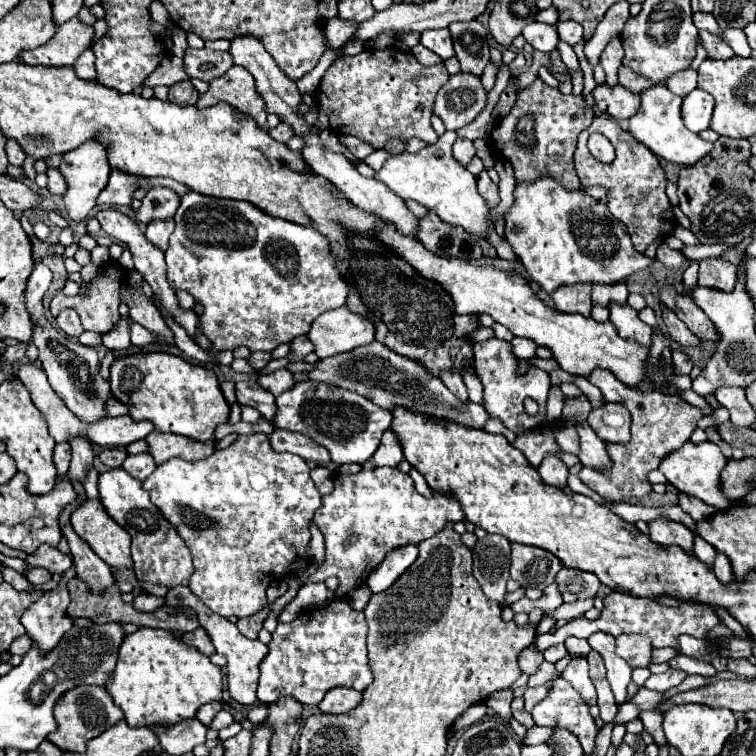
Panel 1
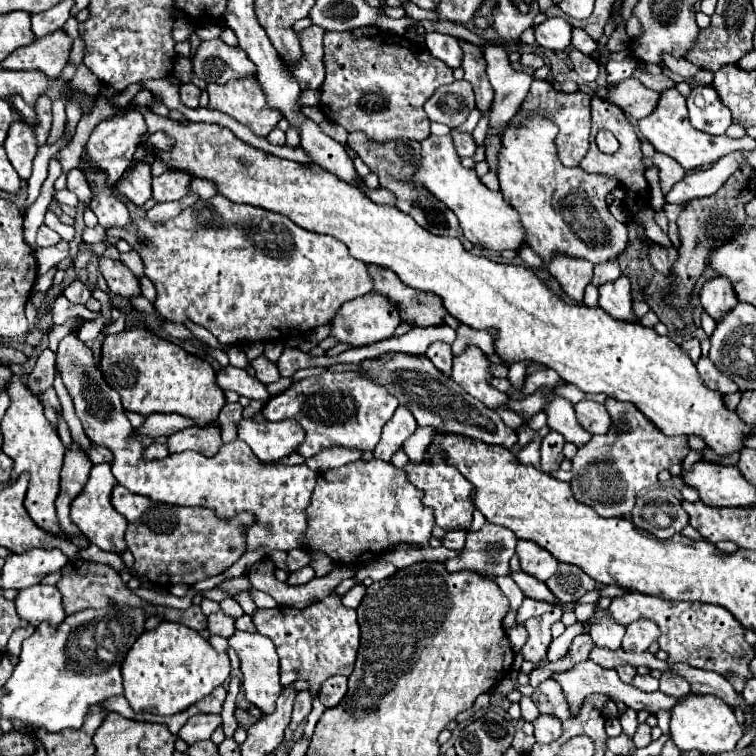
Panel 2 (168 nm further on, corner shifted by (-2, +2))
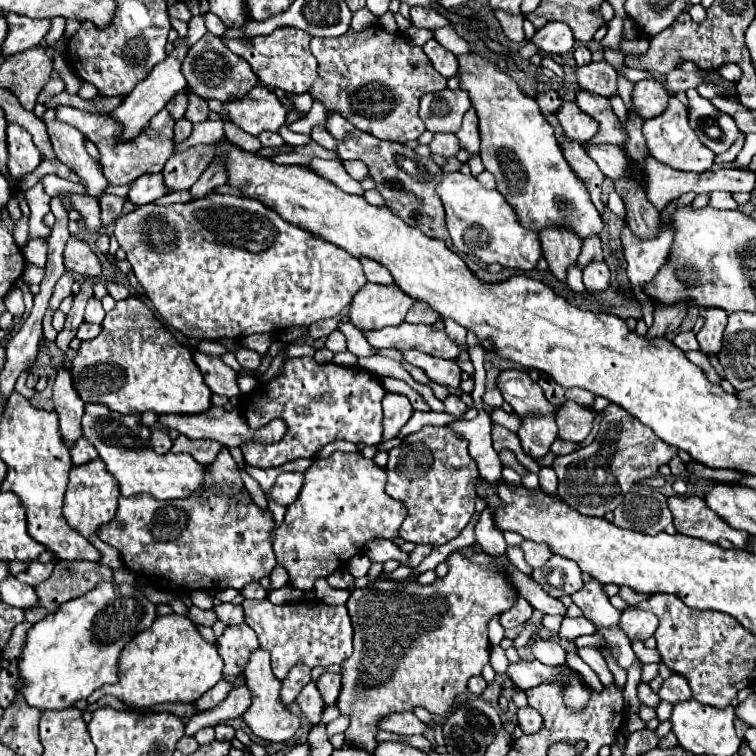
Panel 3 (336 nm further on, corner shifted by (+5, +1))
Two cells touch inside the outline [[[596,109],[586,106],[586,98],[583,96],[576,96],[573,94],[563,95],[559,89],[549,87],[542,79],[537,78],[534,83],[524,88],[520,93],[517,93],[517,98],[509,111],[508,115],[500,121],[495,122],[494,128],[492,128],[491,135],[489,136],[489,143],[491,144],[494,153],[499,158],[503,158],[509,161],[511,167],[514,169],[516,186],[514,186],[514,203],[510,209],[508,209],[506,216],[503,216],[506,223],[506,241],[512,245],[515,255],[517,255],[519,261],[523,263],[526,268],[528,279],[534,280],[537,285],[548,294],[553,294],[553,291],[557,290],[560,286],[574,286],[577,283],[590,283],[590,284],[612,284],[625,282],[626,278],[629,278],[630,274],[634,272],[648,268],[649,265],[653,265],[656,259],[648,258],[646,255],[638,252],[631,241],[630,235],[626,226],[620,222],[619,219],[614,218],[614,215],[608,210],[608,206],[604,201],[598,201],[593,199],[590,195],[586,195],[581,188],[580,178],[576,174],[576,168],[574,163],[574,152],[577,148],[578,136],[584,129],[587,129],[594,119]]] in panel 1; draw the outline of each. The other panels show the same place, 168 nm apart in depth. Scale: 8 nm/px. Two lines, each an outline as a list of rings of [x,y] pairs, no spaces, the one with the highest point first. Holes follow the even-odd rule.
[[[542,79],[517,93],[508,115],[495,122],[489,136],[494,153],[509,161],[517,183],[530,183],[543,176],[556,179],[568,191],[581,188],[576,174],[574,152],[578,136],[594,119],[596,109],[586,106],[586,98],[573,94],[563,95],[559,89],[549,87]]]
[[[543,176],[536,179],[534,182],[530,183],[517,183],[514,186],[514,203],[510,209],[508,209],[506,216],[503,216],[506,223],[506,241],[512,245],[515,255],[517,255],[519,261],[523,263],[526,268],[528,279],[534,280],[537,285],[543,289],[548,294],[553,294],[553,291],[557,290],[560,286],[574,286],[577,283],[590,283],[590,284],[612,284],[625,282],[626,278],[629,278],[630,274],[634,272],[648,268],[649,265],[653,265],[656,259],[648,258],[646,255],[638,252],[631,241],[630,235],[626,226],[620,222],[619,219],[614,218],[614,215],[608,210],[608,206],[605,205],[604,201],[598,201],[593,199],[590,195],[586,195],[583,188],[577,191],[568,191],[562,184],[560,184],[556,179],[550,176]]]

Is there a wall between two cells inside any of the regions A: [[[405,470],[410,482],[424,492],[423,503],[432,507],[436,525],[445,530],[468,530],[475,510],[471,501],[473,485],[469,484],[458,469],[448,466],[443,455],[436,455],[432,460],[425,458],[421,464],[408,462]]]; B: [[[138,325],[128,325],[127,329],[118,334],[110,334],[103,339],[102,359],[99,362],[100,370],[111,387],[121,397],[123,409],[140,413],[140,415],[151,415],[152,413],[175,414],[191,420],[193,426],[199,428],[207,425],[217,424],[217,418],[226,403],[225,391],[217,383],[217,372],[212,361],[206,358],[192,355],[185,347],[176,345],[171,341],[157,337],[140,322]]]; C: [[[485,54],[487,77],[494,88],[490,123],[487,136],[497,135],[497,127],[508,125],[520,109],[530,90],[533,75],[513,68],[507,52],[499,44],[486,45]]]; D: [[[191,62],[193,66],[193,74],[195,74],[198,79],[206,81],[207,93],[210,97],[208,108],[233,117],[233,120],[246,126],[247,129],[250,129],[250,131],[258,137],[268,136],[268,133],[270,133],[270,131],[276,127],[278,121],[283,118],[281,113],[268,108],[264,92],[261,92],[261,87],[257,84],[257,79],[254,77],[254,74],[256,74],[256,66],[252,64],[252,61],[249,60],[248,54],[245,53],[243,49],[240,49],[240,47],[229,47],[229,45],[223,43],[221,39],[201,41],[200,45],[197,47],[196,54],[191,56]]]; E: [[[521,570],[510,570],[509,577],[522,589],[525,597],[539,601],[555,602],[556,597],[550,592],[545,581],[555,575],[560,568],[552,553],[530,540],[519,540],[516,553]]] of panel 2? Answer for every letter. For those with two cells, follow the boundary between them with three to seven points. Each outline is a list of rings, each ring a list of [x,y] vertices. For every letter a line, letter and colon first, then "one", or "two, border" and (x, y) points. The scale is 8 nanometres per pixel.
A: one
B: one
C: one
D: two, border (253, 76), (231, 78), (222, 84), (217, 82), (206, 83)
E: two, border (521, 571), (533, 577), (544, 583)

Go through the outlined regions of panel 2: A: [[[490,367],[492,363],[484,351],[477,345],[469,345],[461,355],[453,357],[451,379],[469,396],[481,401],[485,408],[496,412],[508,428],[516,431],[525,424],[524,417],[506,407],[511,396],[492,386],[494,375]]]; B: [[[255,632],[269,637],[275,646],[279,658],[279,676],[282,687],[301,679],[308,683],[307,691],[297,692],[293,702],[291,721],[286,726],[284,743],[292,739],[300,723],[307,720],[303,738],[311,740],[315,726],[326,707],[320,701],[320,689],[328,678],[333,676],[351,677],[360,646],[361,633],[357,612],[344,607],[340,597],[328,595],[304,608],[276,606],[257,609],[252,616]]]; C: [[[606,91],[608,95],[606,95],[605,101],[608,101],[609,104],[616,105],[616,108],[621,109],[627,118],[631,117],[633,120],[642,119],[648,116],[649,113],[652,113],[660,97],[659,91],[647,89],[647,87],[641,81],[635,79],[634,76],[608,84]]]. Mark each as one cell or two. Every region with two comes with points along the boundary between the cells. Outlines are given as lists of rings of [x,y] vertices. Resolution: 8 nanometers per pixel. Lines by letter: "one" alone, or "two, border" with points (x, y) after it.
A: one
B: two, border (307, 690), (311, 698), (311, 709), (306, 717), (307, 719)
C: one

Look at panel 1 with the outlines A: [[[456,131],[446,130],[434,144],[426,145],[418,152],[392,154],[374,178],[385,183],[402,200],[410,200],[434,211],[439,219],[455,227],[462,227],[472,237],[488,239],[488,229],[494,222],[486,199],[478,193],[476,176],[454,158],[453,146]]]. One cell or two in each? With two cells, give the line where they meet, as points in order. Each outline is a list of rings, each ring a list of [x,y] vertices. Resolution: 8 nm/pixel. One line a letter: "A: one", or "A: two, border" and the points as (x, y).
A: one

